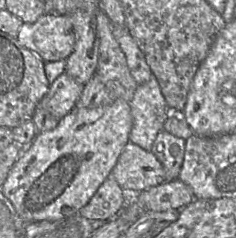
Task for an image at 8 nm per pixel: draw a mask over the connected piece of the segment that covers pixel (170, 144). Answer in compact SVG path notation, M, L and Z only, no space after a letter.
M165 130L158 133L151 152L165 170L165 180L173 181L179 176L185 154L186 140L176 137Z

